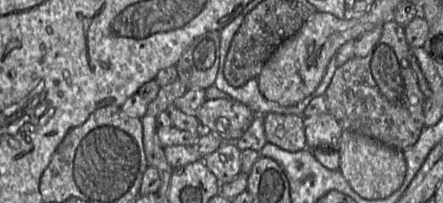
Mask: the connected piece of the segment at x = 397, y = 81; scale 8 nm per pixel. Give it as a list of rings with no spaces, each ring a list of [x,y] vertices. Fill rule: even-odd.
[[[394,20],[385,22],[379,41],[366,56],[353,57],[335,71],[324,95],[327,101],[327,113],[336,119],[343,131],[363,134],[400,151],[414,145],[425,127],[423,108],[427,97],[419,87],[412,66],[412,56],[404,26]]]

